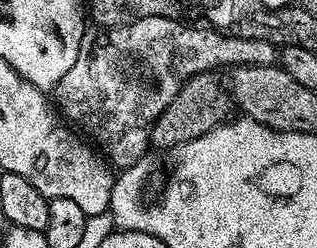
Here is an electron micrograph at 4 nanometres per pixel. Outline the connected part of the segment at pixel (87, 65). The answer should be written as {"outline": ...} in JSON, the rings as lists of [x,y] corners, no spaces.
{"outline":[[[152,16],[98,31],[98,36],[90,35],[81,41],[75,66],[52,89],[60,115],[76,125],[114,169],[124,170],[142,163],[145,151],[151,148],[149,132],[154,122],[193,76],[213,72],[216,64],[278,63],[279,52],[272,44],[230,36],[209,26],[197,27],[201,26]]]}

